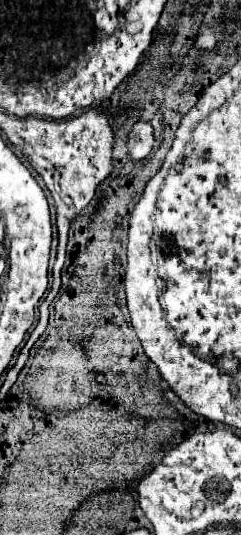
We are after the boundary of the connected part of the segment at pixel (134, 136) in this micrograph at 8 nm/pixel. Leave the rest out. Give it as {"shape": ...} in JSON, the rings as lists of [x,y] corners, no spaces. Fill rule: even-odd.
{"shape":[[[140,120],[134,124],[134,130],[130,134],[130,142],[128,142],[128,150],[130,150],[130,156],[134,160],[142,160],[148,156],[148,152],[152,150],[152,144],[154,144],[154,136],[152,136],[154,128],[150,122],[146,120]]]}

